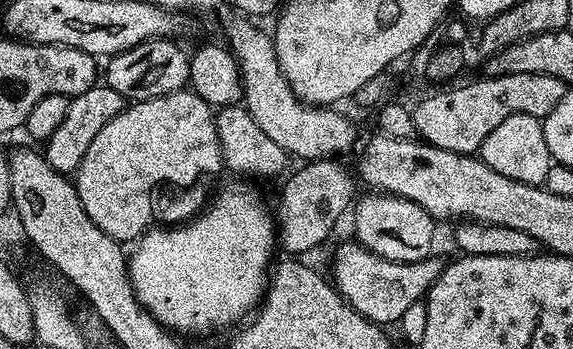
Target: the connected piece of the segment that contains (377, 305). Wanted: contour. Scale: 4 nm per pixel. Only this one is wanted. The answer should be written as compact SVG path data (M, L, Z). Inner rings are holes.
M349 238L346 244L341 244L333 252L333 276L332 283L335 285L341 296L353 307L361 316L366 316L375 324L382 326L396 325L410 306L422 303L429 295L429 287L439 278L443 264L436 260L436 255L429 255L425 260L415 262L395 262L394 260L384 260L381 256L376 256L371 250L367 250L356 239Z

